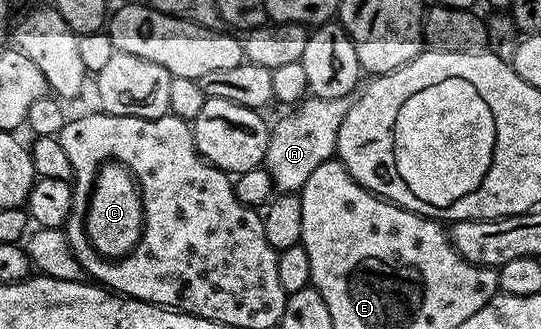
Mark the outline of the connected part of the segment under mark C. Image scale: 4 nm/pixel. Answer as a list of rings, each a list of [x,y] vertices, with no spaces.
[[[107,162],[102,165],[94,189],[90,195],[86,211],[86,229],[84,235],[99,256],[106,259],[121,259],[138,245],[142,237],[143,215],[142,194],[137,181],[130,170],[118,162]]]

